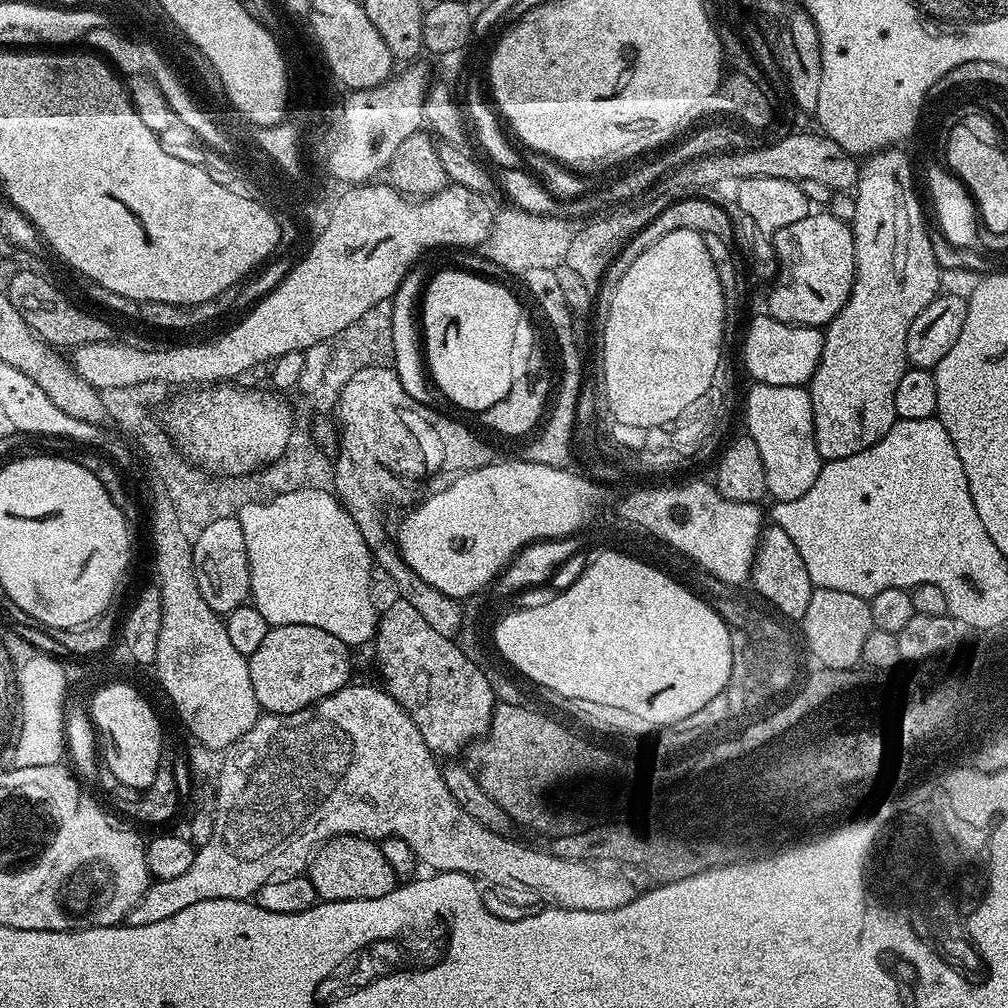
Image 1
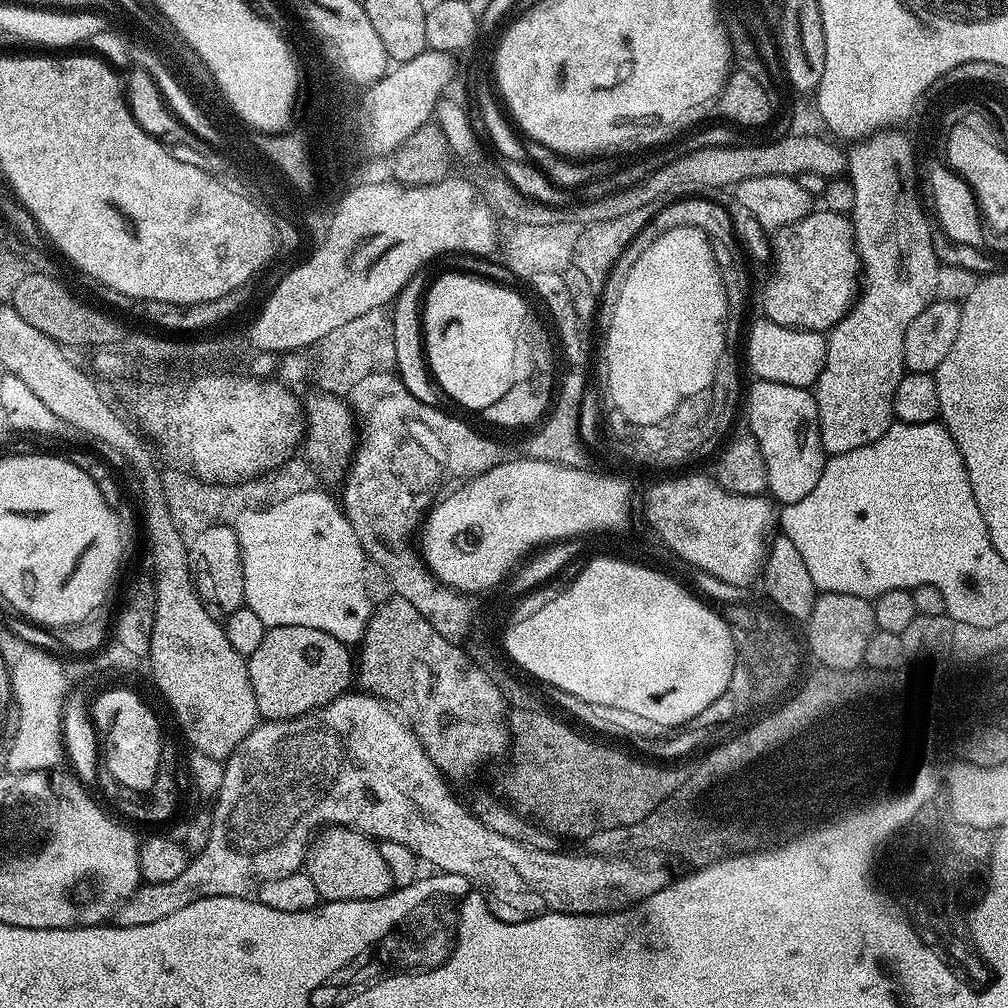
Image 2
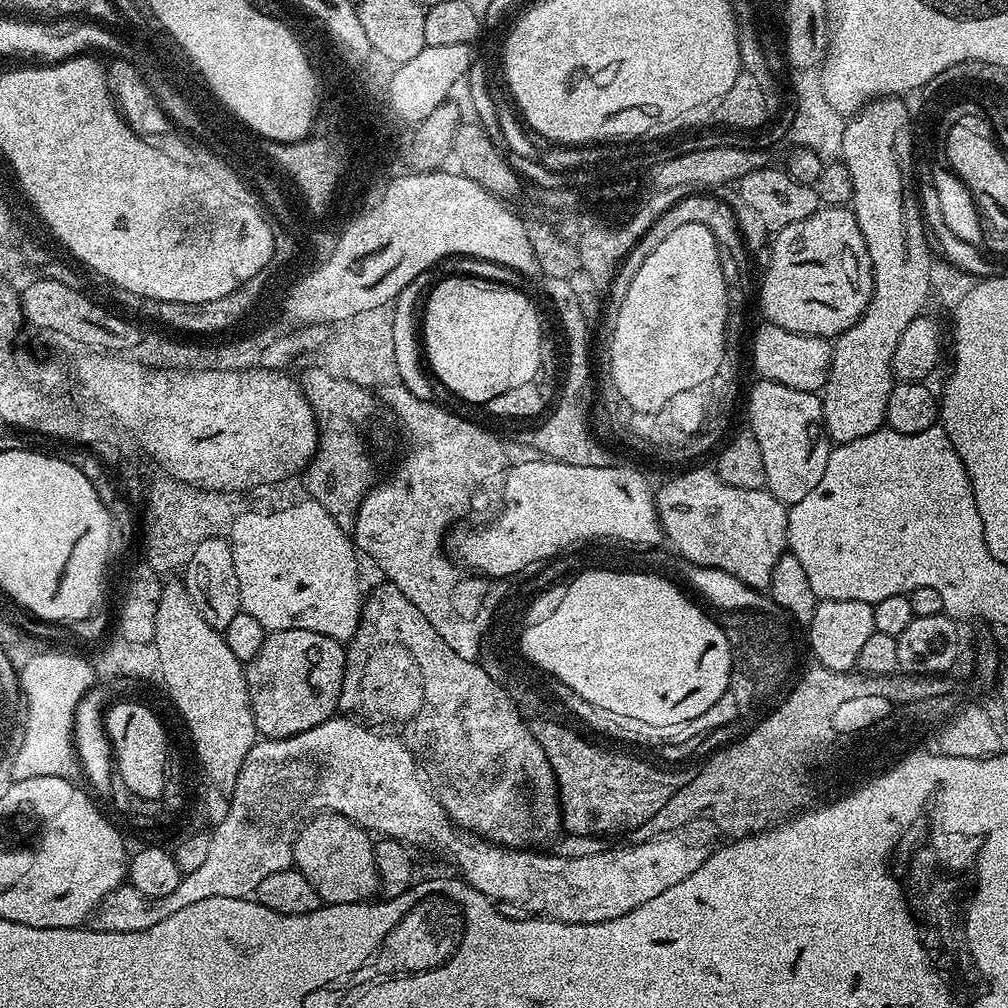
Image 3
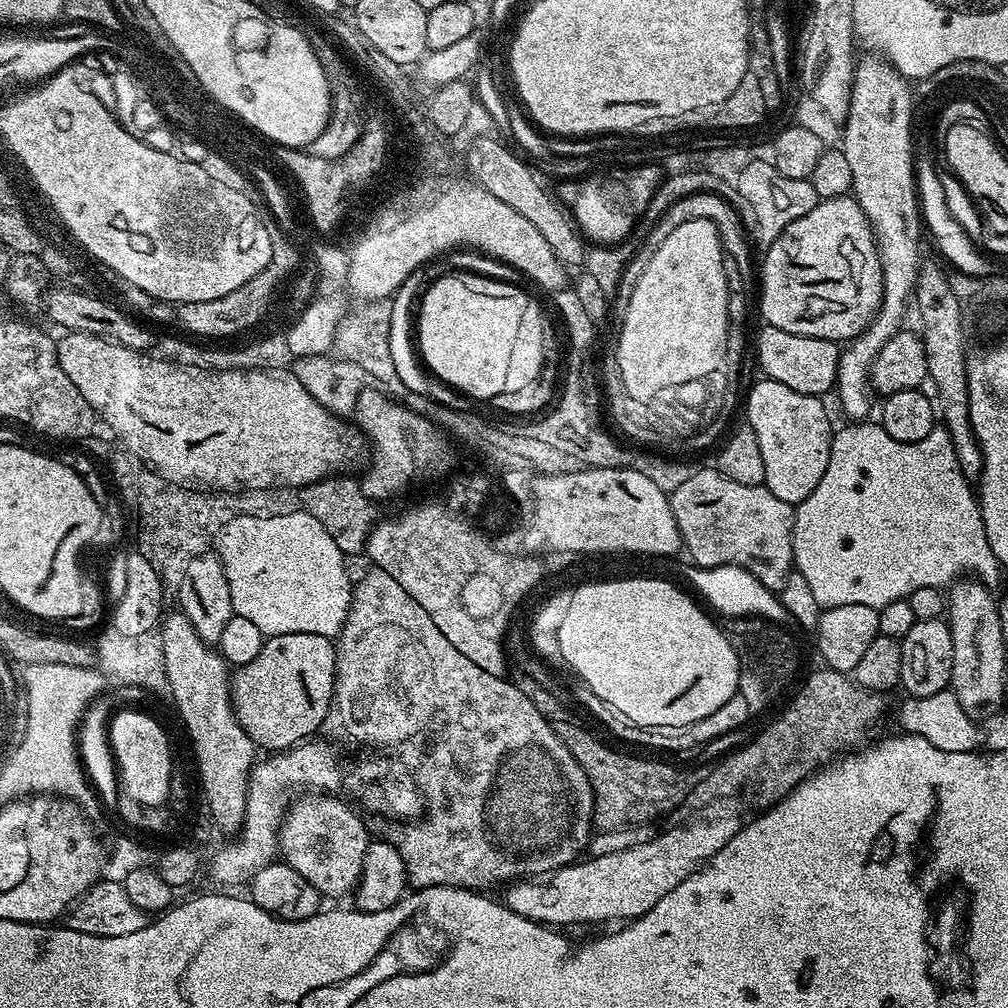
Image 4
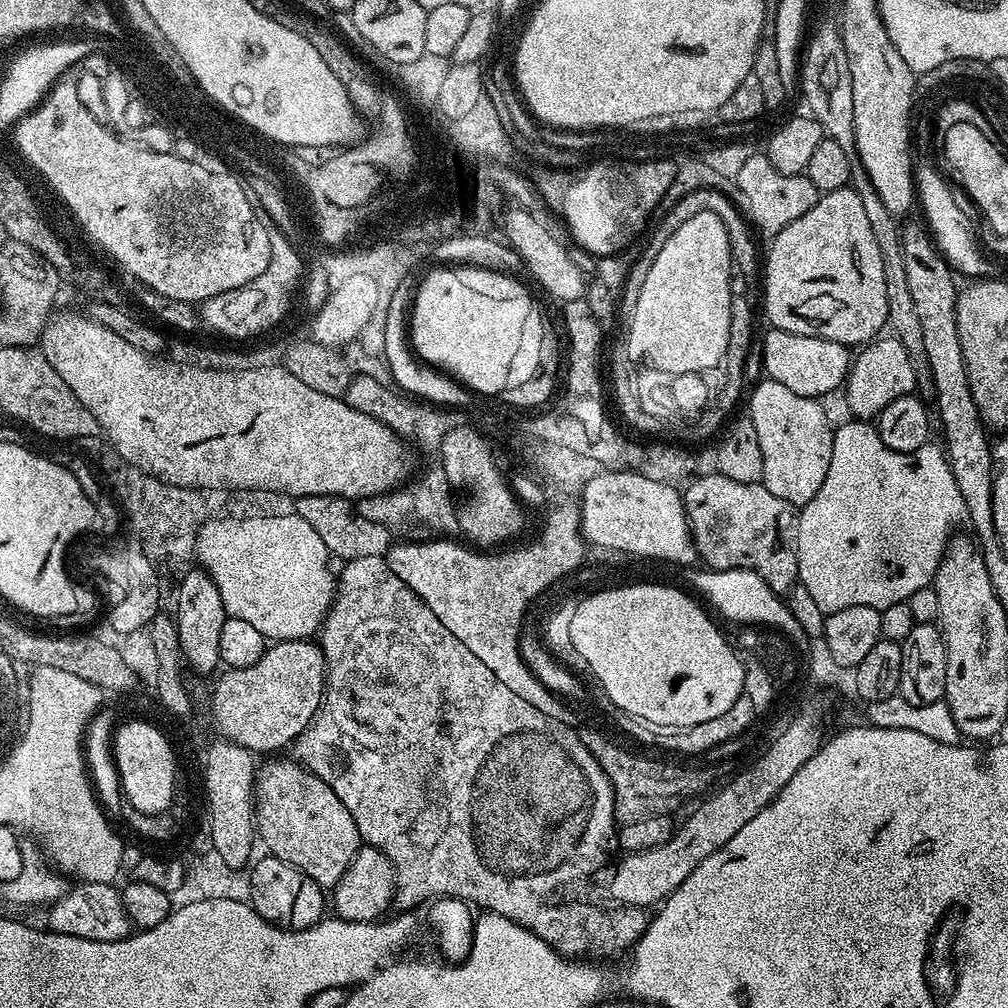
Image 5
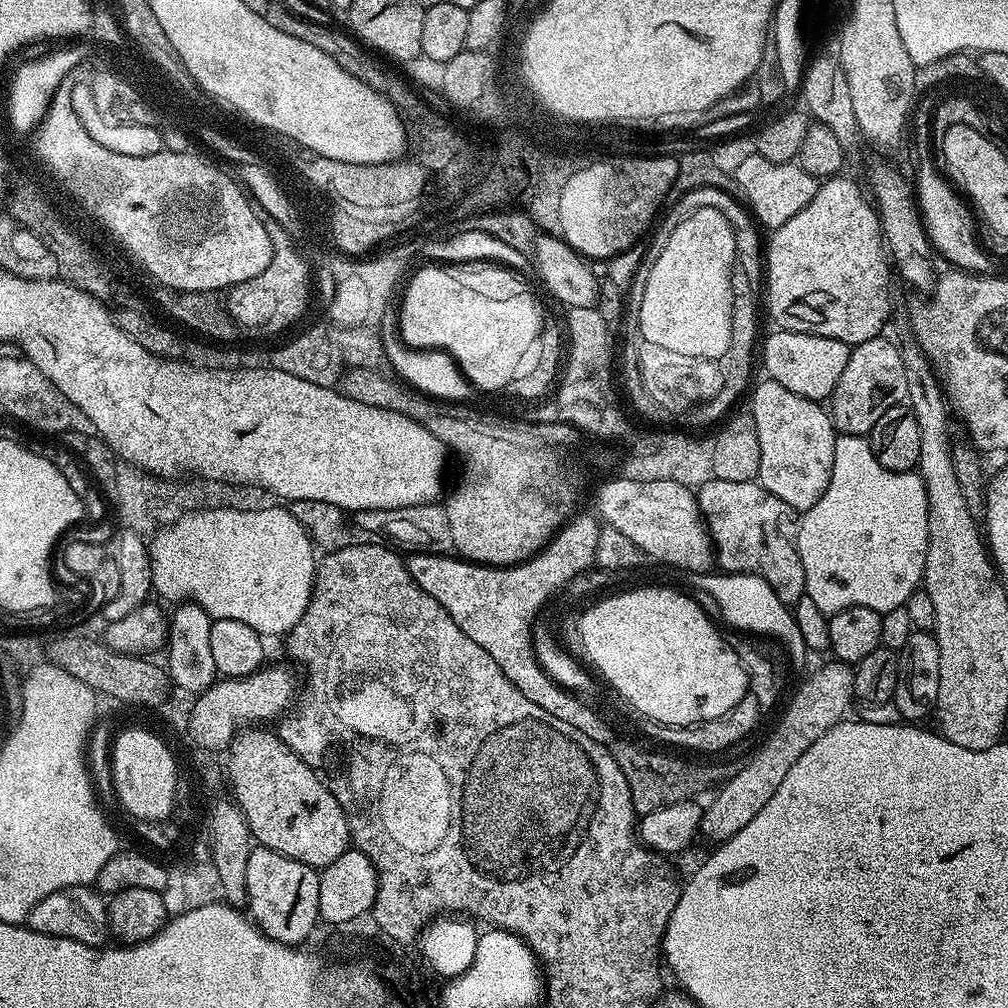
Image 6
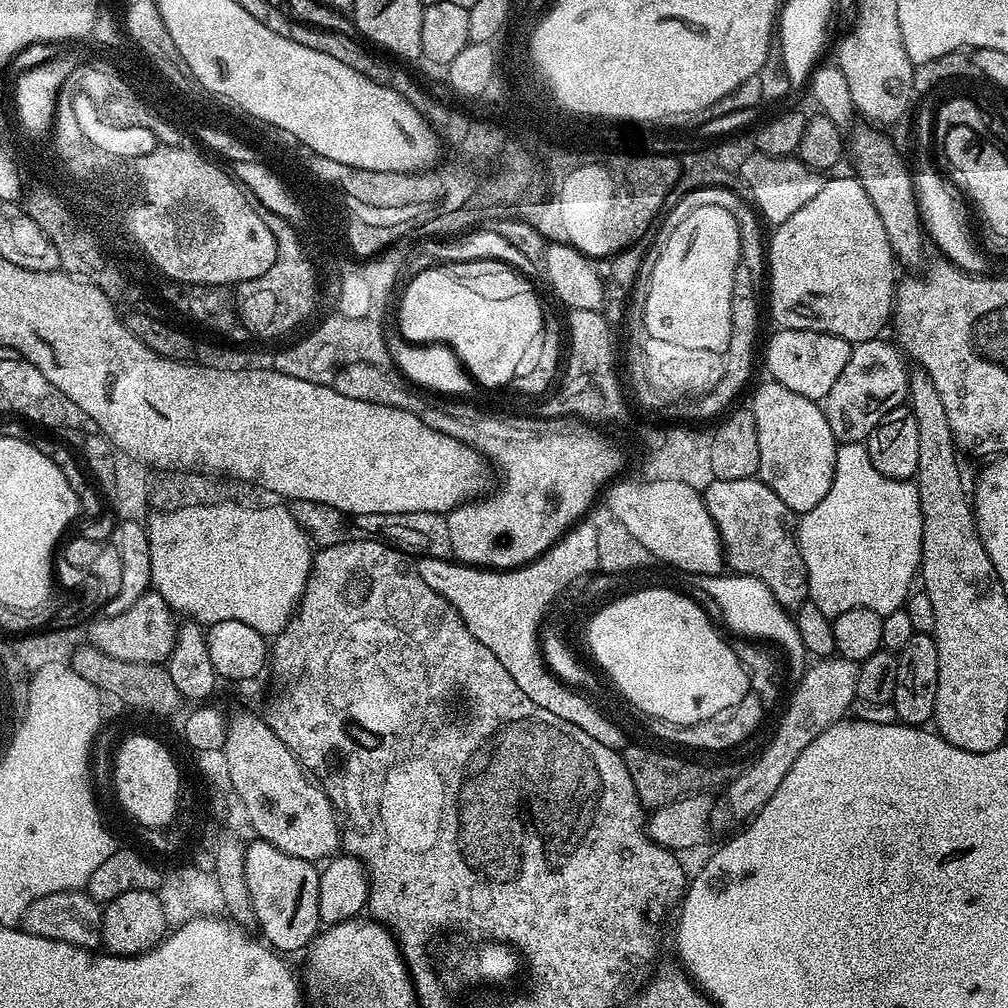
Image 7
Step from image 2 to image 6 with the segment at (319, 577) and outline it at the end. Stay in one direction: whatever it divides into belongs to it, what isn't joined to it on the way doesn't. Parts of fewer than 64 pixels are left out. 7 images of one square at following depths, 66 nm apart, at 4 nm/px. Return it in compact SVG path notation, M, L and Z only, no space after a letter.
M265 511L261 514L248 515L241 513L215 513L210 512L204 518L190 518L187 522L182 522L179 527L166 531L161 531L155 535L150 542L150 555L152 557L152 586L155 595L165 596L171 602L180 602L185 598L195 600L207 609L209 616L213 620L233 620L234 622L246 622L250 630L260 633L265 638L271 636L283 637L291 632L294 625L302 618L302 614L308 608L308 603L312 600L312 587L316 582L316 566L318 556L315 556L314 545L308 531L294 519L288 512Z

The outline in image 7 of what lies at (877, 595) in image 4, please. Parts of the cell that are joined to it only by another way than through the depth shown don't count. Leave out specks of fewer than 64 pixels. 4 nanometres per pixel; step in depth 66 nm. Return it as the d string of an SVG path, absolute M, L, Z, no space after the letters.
M841 443L836 449L834 482L830 482L826 498L799 520L808 595L822 614L834 618L846 610L869 608L885 617L905 607L922 554L920 491L912 480L883 476L870 462L863 443Z

